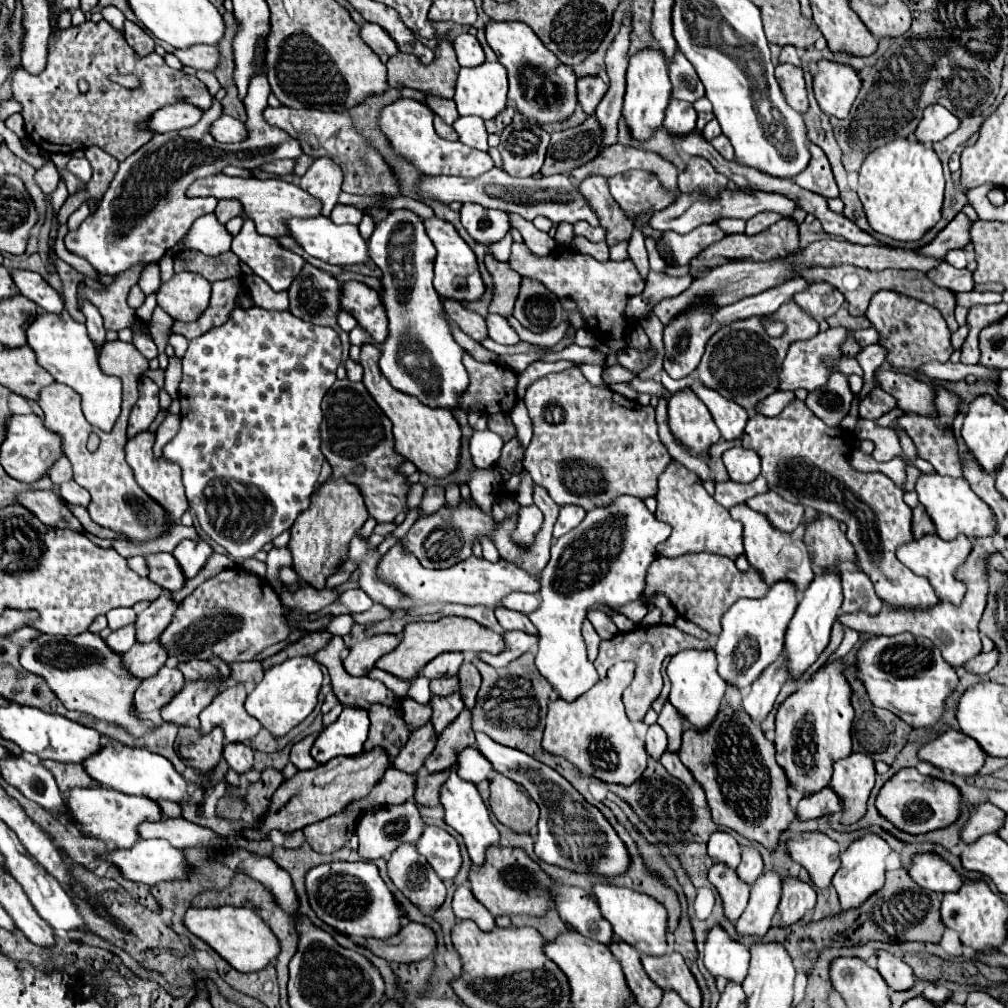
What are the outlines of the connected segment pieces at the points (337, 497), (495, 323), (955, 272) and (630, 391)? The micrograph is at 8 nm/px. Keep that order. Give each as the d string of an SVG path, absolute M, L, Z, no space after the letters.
M329 479L319 487L317 495L311 497L311 505L303 511L295 525L291 527L291 541L287 549L291 551L295 573L313 589L323 589L329 575L333 575L343 563L349 551L349 541L359 533L363 523L367 521L367 509L361 499L361 493L355 485L345 479Z
M487 315L485 321L487 321L487 335L489 335L489 339L493 339L493 341L497 341L501 345L517 345L519 343L517 333L509 327L505 317L501 317L501 315Z
M943 261L937 269L929 271L927 275L933 283L949 291L971 291L975 287L973 273L969 269L955 269L947 261Z
M617 383L617 385L609 385L609 389L611 391L615 391L615 393L619 393L619 395L623 395L623 397L627 397L627 399L637 399L637 391L629 385L629 383Z

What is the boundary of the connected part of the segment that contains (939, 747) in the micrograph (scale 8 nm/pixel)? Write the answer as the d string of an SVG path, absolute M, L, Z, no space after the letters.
M947 731L939 735L937 739L925 743L917 755L921 761L927 761L941 771L947 769L963 777L975 775L987 759L977 741L963 735L961 731Z

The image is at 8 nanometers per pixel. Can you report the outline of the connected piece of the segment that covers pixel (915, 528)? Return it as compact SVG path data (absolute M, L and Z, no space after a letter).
M919 505L913 509L913 519L911 519L911 531L913 531L913 537L923 537L923 535L931 535L935 533L935 527L929 519L929 515L925 513L925 509L921 509Z

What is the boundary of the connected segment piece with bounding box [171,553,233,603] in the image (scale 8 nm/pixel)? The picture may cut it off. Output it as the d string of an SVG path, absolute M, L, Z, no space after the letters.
M213 553L213 555L207 559L207 563L203 565L203 569L201 569L194 578L189 579L189 583L187 583L181 591L173 591L173 593L171 593L171 599L179 603L183 597L187 597L187 595L201 585L205 579L209 579L213 577L213 575L217 575L219 571L229 569L229 567L233 567L233 561L231 561L229 557L219 555L219 553Z

